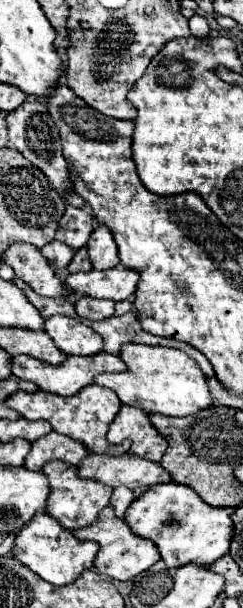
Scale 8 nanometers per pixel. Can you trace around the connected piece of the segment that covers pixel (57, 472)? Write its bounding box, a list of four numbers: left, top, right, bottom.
[42,460,112,530]

